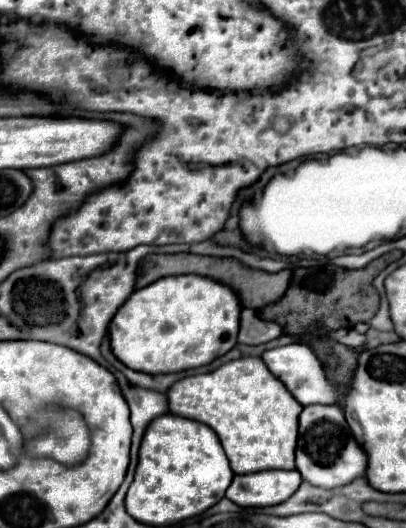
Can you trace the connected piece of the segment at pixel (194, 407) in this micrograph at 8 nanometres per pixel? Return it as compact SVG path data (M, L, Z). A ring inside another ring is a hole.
M260 356L238 358L212 372L186 376L172 384L168 402L172 414L208 424L218 434L234 474L294 468L298 416L302 406L288 394L288 388L268 372Z

